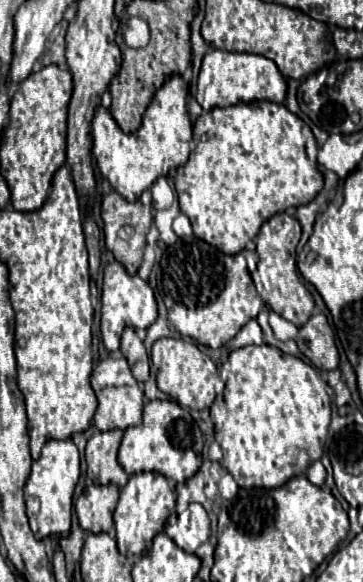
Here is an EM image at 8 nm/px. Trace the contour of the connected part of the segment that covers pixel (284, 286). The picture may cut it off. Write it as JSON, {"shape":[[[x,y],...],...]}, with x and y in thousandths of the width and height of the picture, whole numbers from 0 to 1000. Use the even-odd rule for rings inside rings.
{"shape":[[[777,364],[733,378],[716,392],[716,402],[705,405],[705,419],[711,419],[705,433],[716,440],[705,466],[719,479],[719,485],[700,485],[705,498],[741,529],[815,560],[832,560],[860,543],[865,533],[860,505],[826,485],[815,460],[815,423],[826,416],[829,402],[826,381],[810,371]]]}

